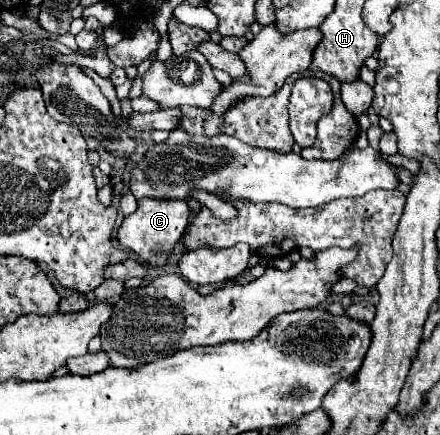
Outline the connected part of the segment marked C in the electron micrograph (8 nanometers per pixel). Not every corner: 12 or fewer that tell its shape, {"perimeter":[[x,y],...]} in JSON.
{"perimeter":[[141,198],[117,240],[165,266],[189,216],[185,200]]}

